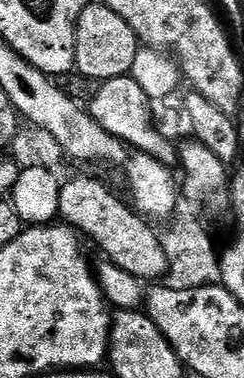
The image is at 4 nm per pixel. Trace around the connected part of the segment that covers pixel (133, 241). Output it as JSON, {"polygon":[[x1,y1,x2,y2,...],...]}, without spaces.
{"polygon":[[77,175,61,183,60,209,58,214,60,218,74,230,80,232,86,240,89,239,95,246,101,247,101,251,108,262,119,265,127,273,131,273,135,278,142,281,157,281,161,274,164,276,170,270,168,254,164,252,161,244,161,235,153,232,154,224,138,215,132,206,126,200,122,201,103,183,89,175]]}

